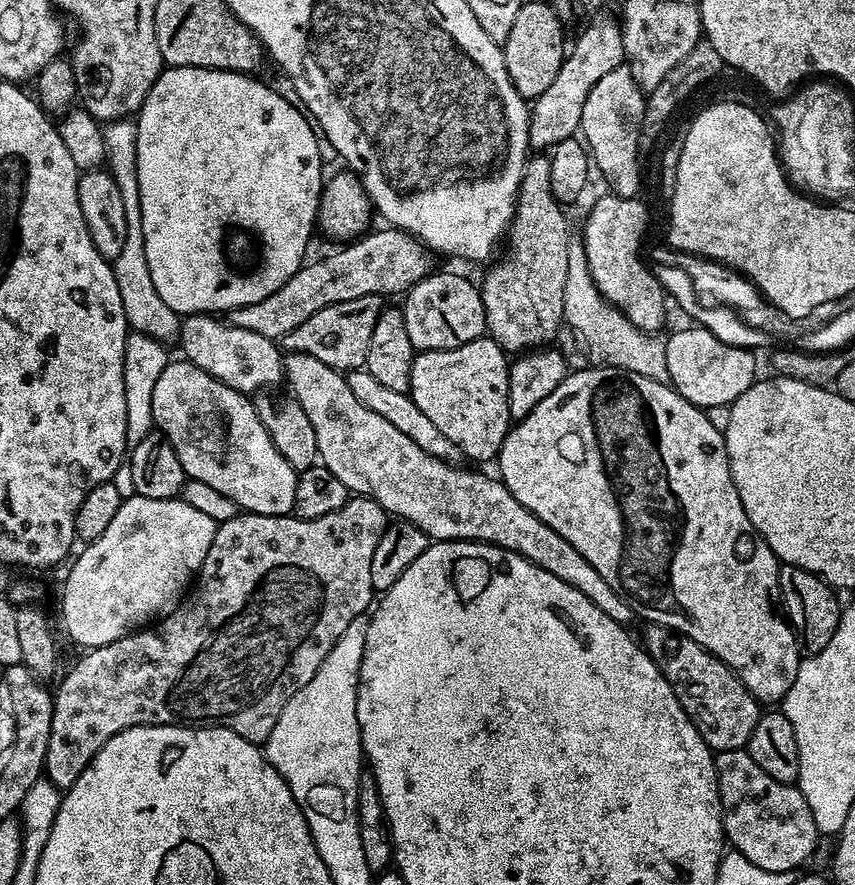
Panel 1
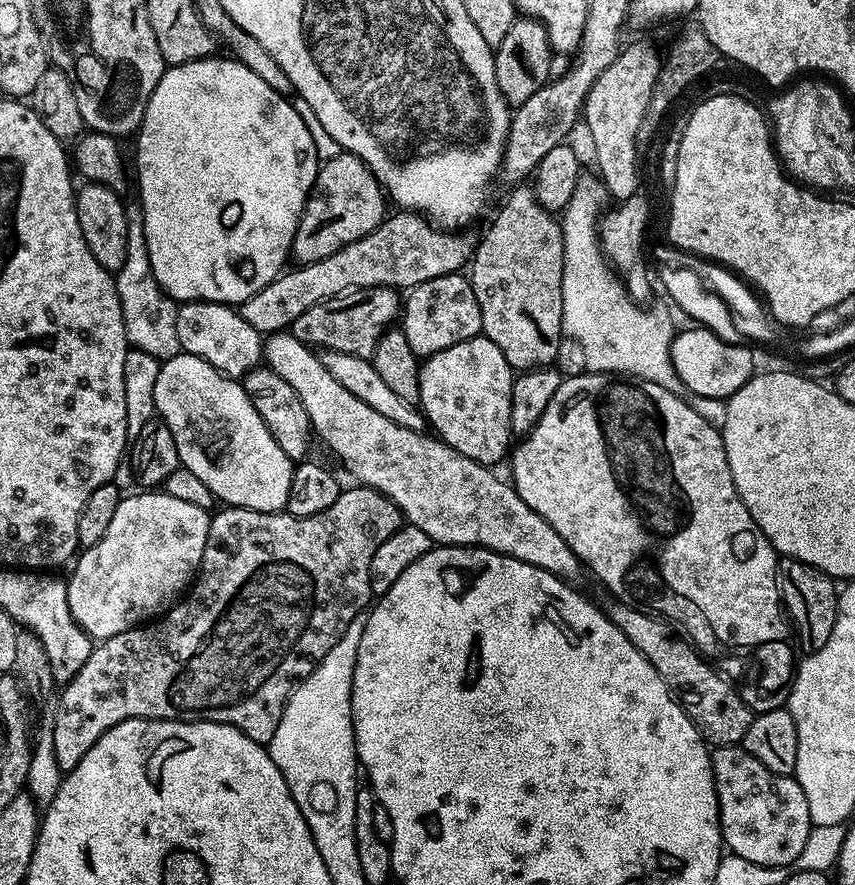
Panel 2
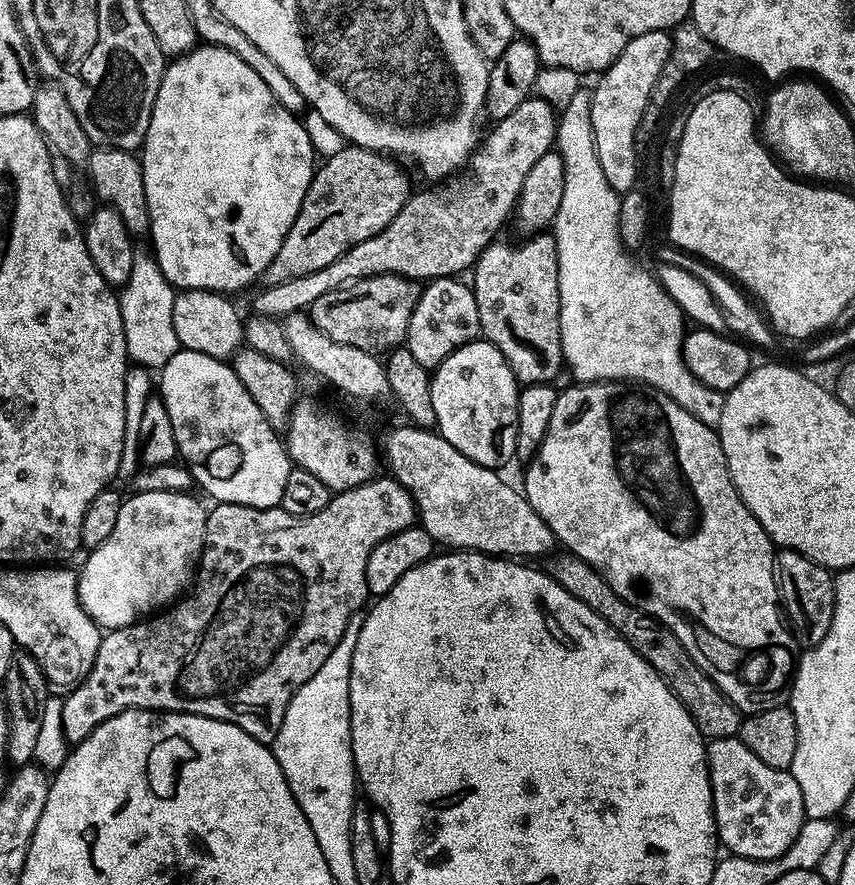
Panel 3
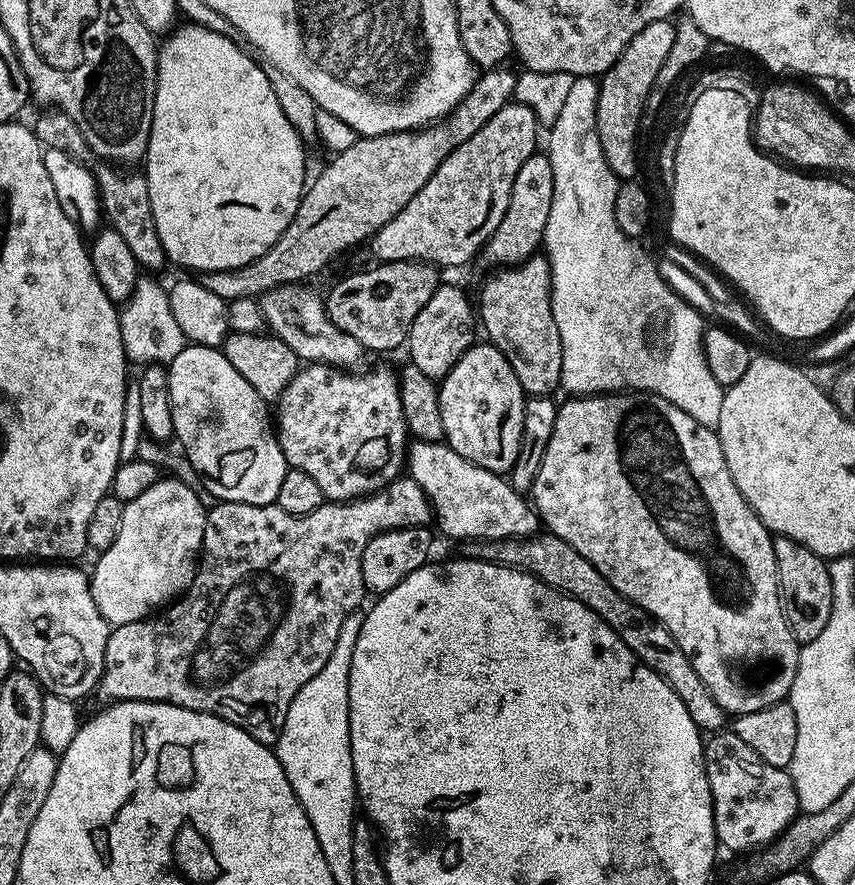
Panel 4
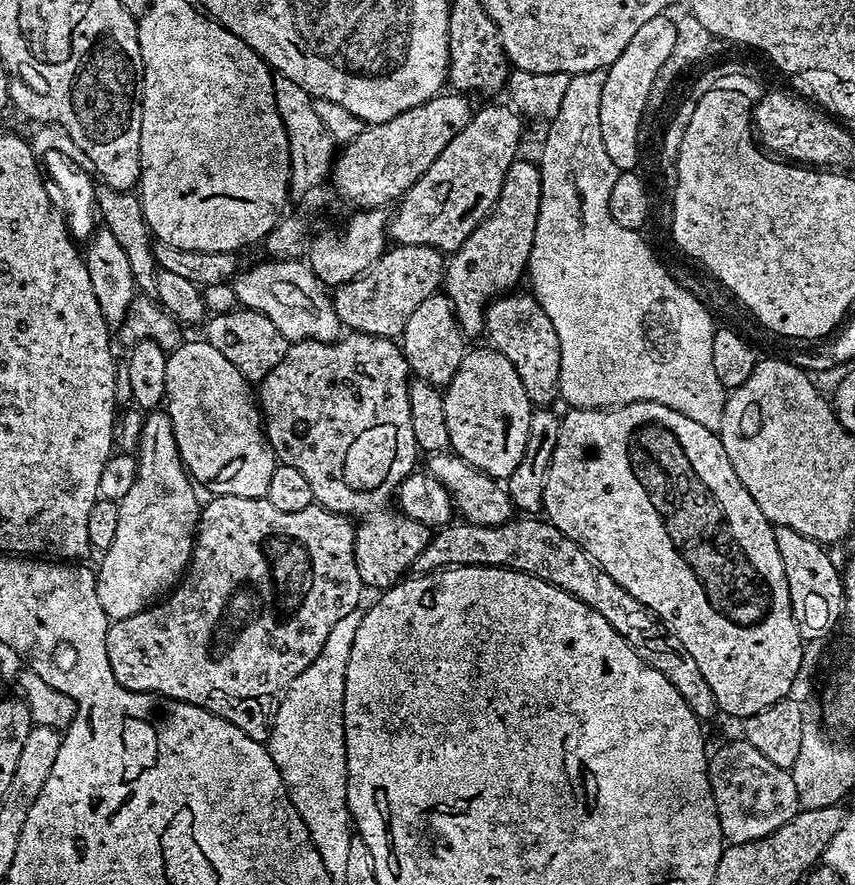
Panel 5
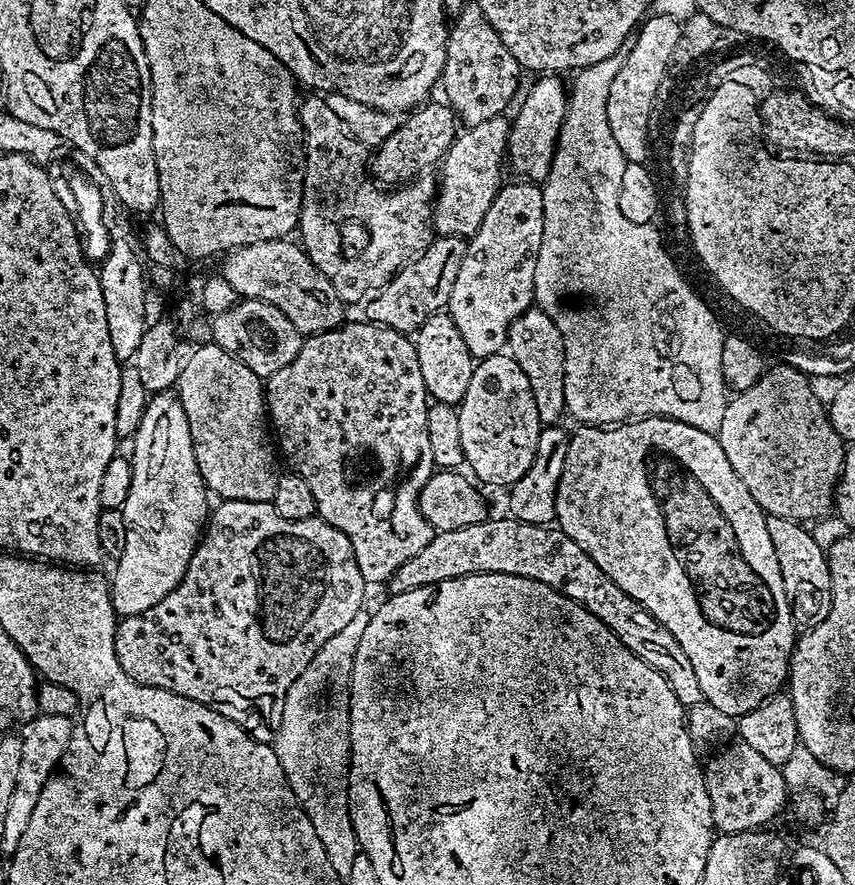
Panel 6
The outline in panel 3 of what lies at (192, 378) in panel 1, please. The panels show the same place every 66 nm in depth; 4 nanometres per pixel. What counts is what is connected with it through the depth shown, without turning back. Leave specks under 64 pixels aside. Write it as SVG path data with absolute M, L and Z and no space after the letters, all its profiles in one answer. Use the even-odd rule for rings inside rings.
M186 348L176 352L159 369L158 376L158 395L166 406L166 414L170 414L170 426L174 426L176 451L191 472L193 481L199 487L201 484L213 496L213 501L222 504L241 504L251 508L277 507L286 478L294 465L288 459L285 441L276 437L279 435L270 426L262 410L258 410L258 402L250 398L231 363Z

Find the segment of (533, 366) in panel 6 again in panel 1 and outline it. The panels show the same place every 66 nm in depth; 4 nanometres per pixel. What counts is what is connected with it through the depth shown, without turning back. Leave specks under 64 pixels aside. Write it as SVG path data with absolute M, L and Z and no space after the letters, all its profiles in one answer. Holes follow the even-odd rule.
M529 155L528 165L524 168L520 189L516 195L516 215L513 216L506 233L508 253L491 265L493 268L485 274L484 281L479 281L478 284L482 306L486 310L487 335L498 341L508 354L523 354L529 350L539 350L551 345L560 324L562 328L565 323L566 260L574 236L568 233L568 220L564 217L565 205L554 198L554 190L550 186L551 169L551 155Z

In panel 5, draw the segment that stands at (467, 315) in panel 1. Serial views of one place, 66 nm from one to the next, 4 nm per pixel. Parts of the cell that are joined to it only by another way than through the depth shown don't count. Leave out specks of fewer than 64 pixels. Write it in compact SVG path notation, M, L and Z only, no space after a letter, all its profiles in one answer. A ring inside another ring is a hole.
M447 294L431 296L410 316L404 327L402 347L411 375L427 384L447 386L459 371L466 355L466 337L456 321L452 299Z

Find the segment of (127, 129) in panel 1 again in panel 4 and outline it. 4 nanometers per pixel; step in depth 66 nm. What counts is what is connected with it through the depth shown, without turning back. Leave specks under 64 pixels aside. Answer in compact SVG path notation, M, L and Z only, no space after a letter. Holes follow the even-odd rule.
M141 275L135 282L131 297L123 303L120 310L120 329L125 356L138 364L157 364L166 366L187 347L188 341L182 328L174 317L171 297L149 275Z

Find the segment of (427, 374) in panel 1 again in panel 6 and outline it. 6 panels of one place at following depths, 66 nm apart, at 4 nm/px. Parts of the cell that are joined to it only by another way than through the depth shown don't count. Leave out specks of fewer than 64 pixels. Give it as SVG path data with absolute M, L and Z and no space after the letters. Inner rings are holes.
M507 354L483 357L473 367L470 384L466 386L466 394L458 406L458 431L462 440L464 464L472 467L471 475L481 485L510 486L518 482L518 478L522 478L522 474L530 470L530 462L534 462L541 427L538 406L534 406L534 394L530 394L530 381L526 378L526 374L522 374L518 362L514 362Z

